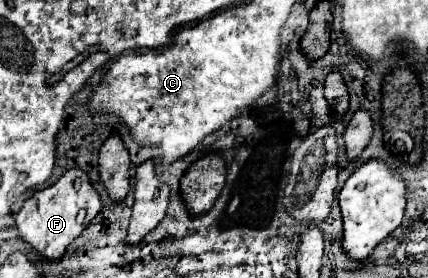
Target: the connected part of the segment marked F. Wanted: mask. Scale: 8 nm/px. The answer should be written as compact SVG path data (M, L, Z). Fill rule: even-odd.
M71 168L53 186L35 192L17 214L17 230L21 240L29 242L39 258L49 262L59 262L69 244L89 226L89 222L99 214L101 198L89 182L89 176L81 168Z

